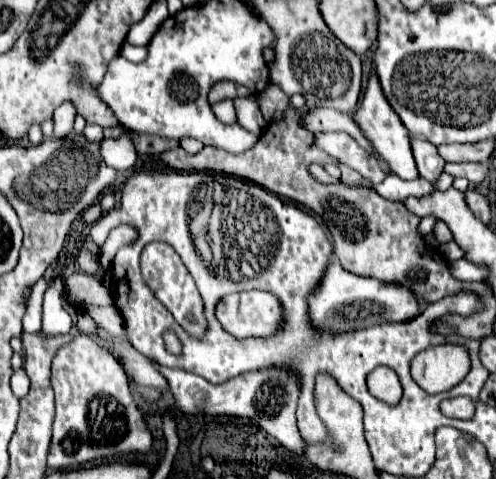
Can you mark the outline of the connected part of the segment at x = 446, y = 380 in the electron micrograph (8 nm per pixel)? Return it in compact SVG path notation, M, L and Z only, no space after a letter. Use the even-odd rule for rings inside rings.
M452 344L428 348L412 360L412 378L428 394L446 392L456 386L468 370L468 352L462 346Z

